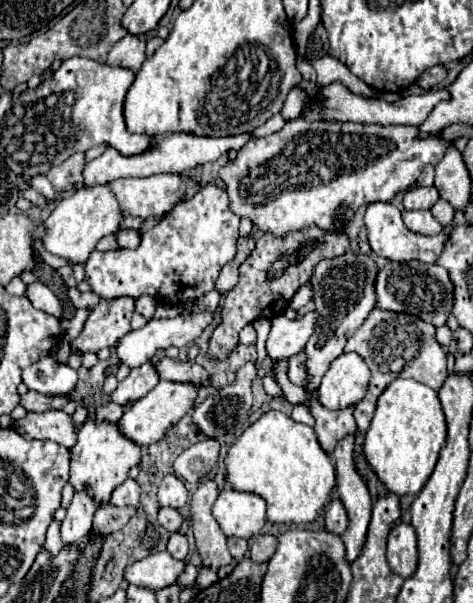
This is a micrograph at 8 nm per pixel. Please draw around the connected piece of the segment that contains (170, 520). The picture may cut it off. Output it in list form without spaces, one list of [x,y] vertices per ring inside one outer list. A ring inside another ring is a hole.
[[[164,508],[164,528],[168,532],[176,532],[182,524],[182,516],[174,508]]]

